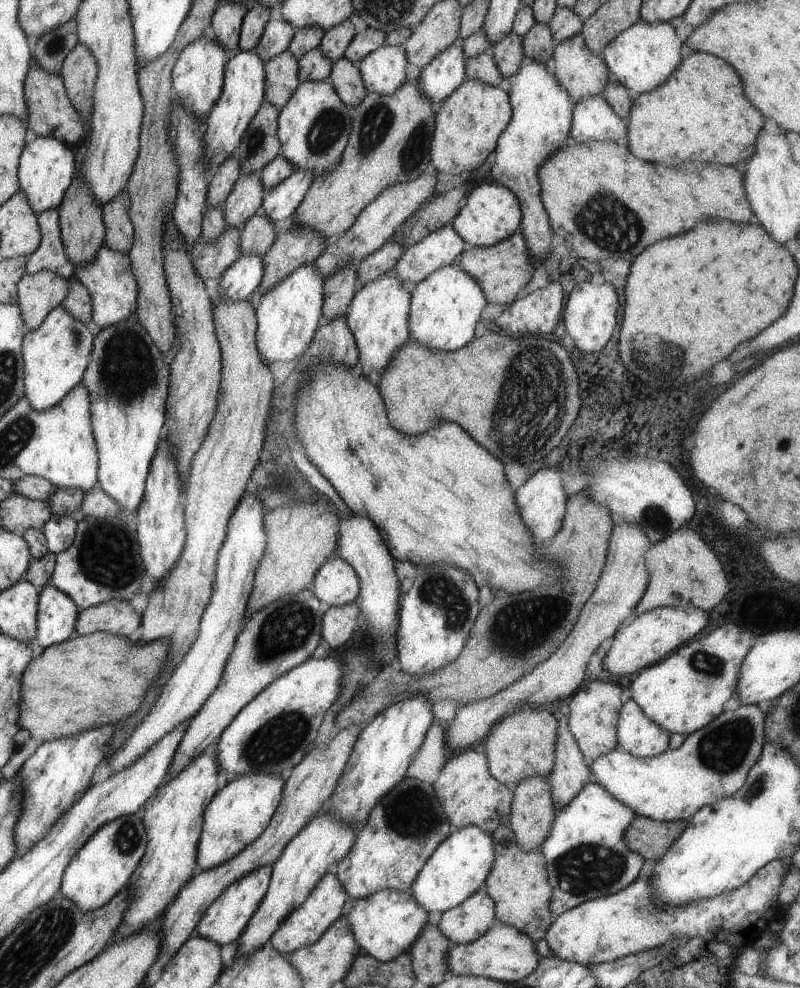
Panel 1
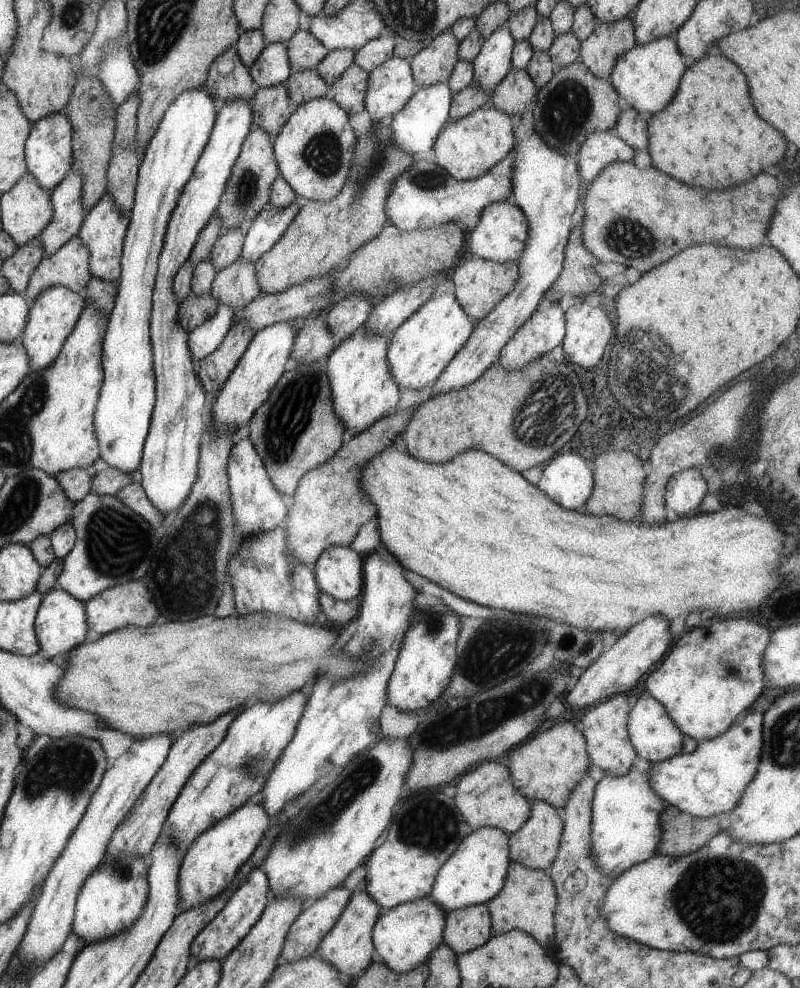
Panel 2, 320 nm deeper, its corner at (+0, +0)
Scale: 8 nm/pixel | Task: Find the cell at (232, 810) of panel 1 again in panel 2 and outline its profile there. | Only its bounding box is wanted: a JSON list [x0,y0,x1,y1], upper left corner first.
[179,798,272,910]

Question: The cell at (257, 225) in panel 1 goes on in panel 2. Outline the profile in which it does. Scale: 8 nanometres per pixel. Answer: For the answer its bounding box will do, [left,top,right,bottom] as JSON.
[211,258,263,310]

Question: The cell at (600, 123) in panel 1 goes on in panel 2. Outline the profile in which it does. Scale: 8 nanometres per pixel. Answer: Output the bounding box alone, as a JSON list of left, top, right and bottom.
[574,130,634,184]

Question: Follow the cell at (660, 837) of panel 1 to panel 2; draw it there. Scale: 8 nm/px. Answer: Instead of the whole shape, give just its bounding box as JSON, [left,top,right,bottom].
[657,805,721,857]

